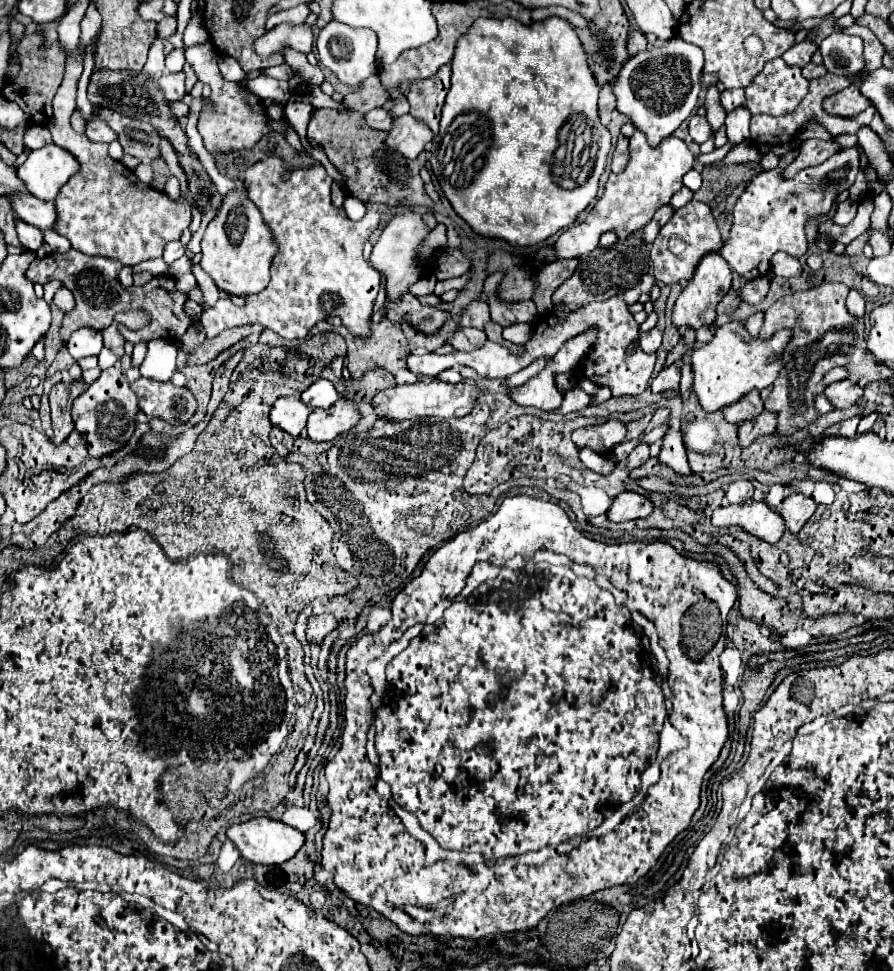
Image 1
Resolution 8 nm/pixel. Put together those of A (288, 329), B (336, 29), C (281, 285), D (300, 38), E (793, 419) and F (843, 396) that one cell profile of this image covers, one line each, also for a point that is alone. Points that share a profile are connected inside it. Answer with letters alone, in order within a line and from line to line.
A C
B
D
E
F

